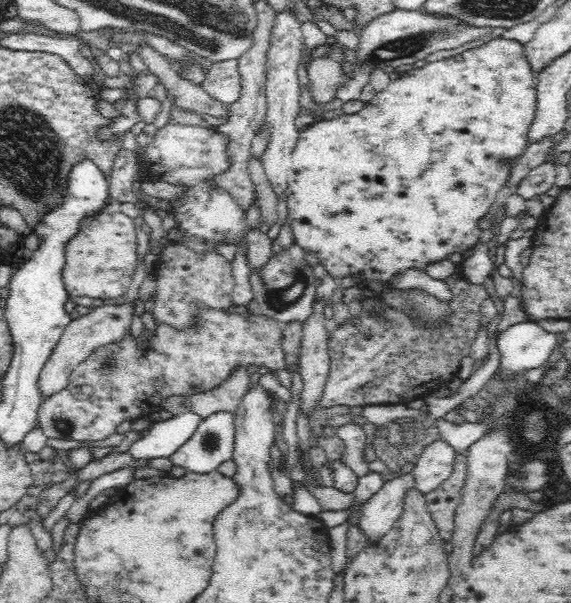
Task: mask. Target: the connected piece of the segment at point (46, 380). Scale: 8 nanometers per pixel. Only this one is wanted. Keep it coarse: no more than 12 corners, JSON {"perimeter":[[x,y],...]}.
{"perimeter":[[130,302],[92,305],[61,329],[37,372],[39,395],[67,385],[96,347],[124,338]]}

